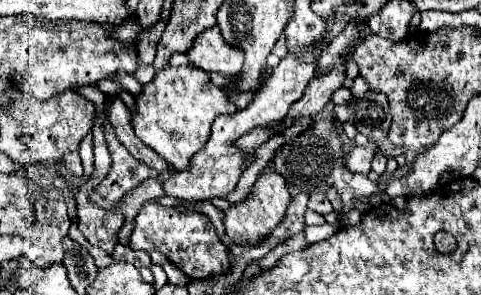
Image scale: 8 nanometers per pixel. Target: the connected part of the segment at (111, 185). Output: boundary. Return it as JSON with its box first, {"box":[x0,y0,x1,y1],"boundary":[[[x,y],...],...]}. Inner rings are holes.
{"box":[92,98,160,209],"boundary":[[[106,98],[104,102],[103,111],[105,111],[106,115],[105,138],[112,158],[112,169],[110,169],[110,173],[106,175],[106,179],[104,179],[104,181],[98,185],[98,189],[92,193],[92,201],[94,201],[96,205],[104,207],[104,209],[114,209],[114,207],[118,207],[118,205],[122,203],[124,195],[128,195],[128,193],[130,193],[134,187],[138,187],[140,183],[148,181],[150,177],[158,177],[160,173],[158,173],[156,169],[148,167],[146,163],[140,163],[138,159],[134,159],[134,157],[130,155],[130,151],[128,151],[128,149],[126,149],[126,147],[124,147],[124,145],[118,141],[112,125],[110,125],[110,122],[108,121],[108,110],[105,106],[107,100],[108,98]]]}

